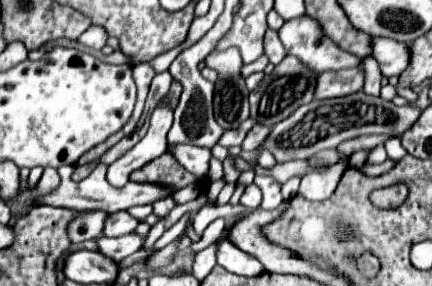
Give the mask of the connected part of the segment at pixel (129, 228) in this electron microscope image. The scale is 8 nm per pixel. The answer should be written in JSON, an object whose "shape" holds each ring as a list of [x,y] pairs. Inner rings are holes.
{"shape":[[[119,211],[113,213],[107,221],[105,221],[105,229],[103,235],[105,237],[121,237],[121,235],[129,235],[137,229],[139,221],[135,217],[131,217],[127,211]]]}

